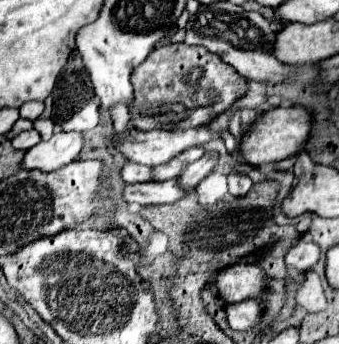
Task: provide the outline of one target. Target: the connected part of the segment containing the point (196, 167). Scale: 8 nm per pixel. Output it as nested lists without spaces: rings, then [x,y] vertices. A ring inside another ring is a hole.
[[[205,153],[199,161],[191,163],[191,165],[185,169],[185,173],[181,173],[179,183],[185,185],[185,189],[199,185],[199,181],[203,181],[203,179],[215,169],[217,161],[219,161],[219,155],[217,155],[217,153]]]

